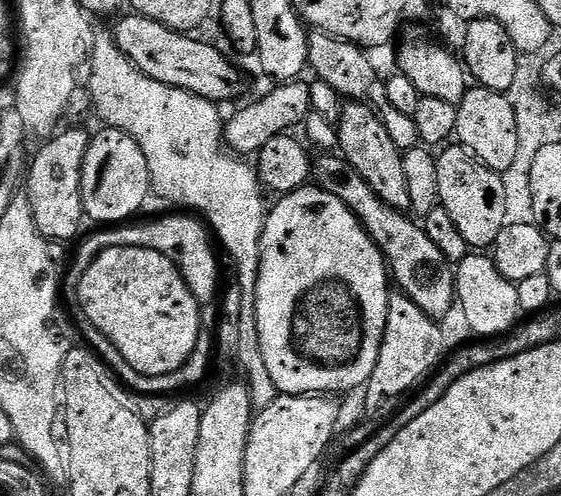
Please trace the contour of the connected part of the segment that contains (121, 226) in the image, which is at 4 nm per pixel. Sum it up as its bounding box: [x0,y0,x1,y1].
[65,216,219,397]

